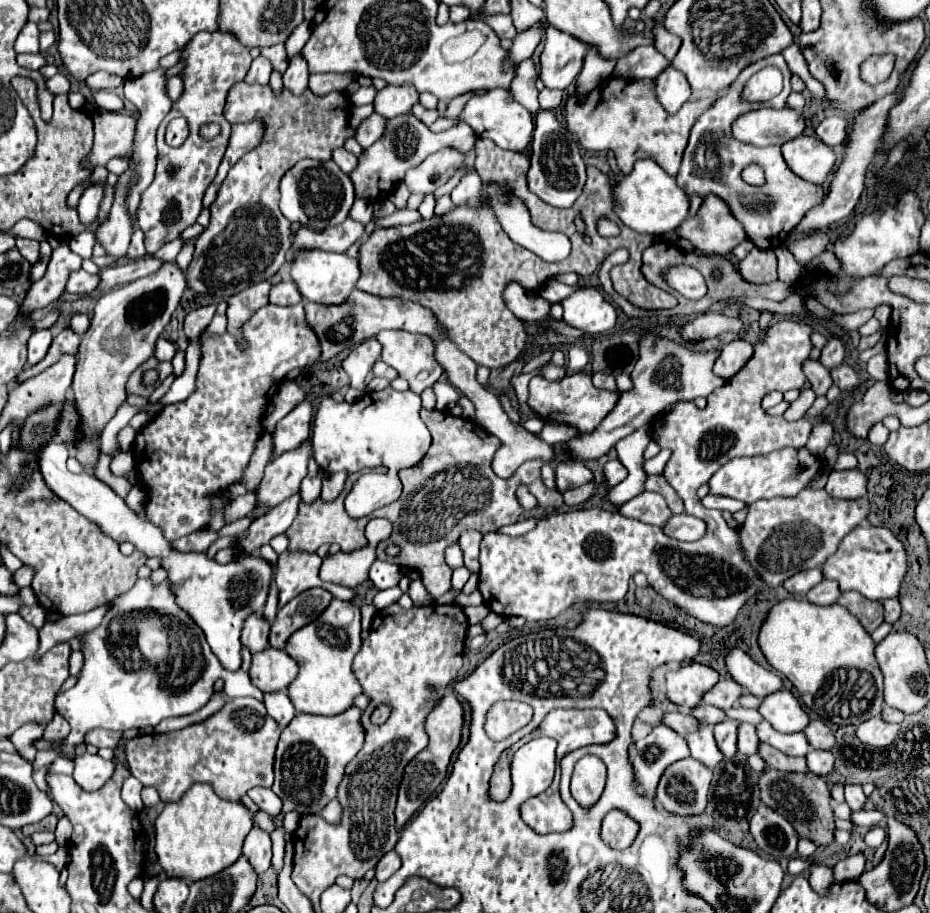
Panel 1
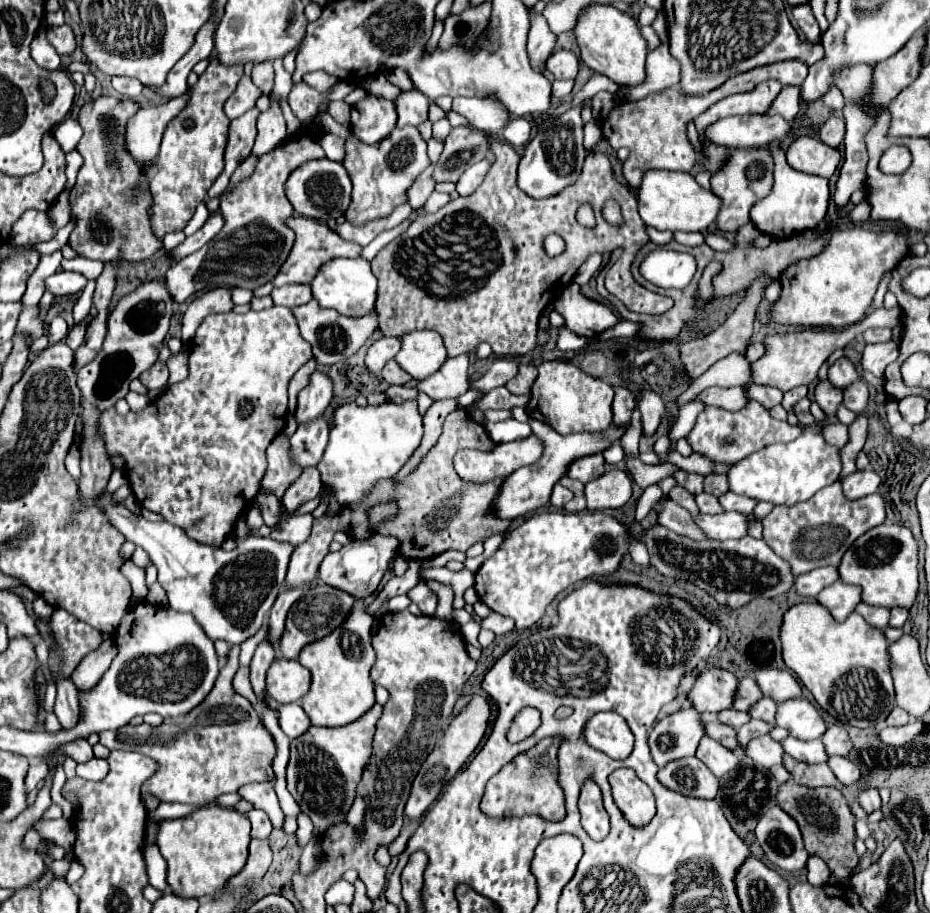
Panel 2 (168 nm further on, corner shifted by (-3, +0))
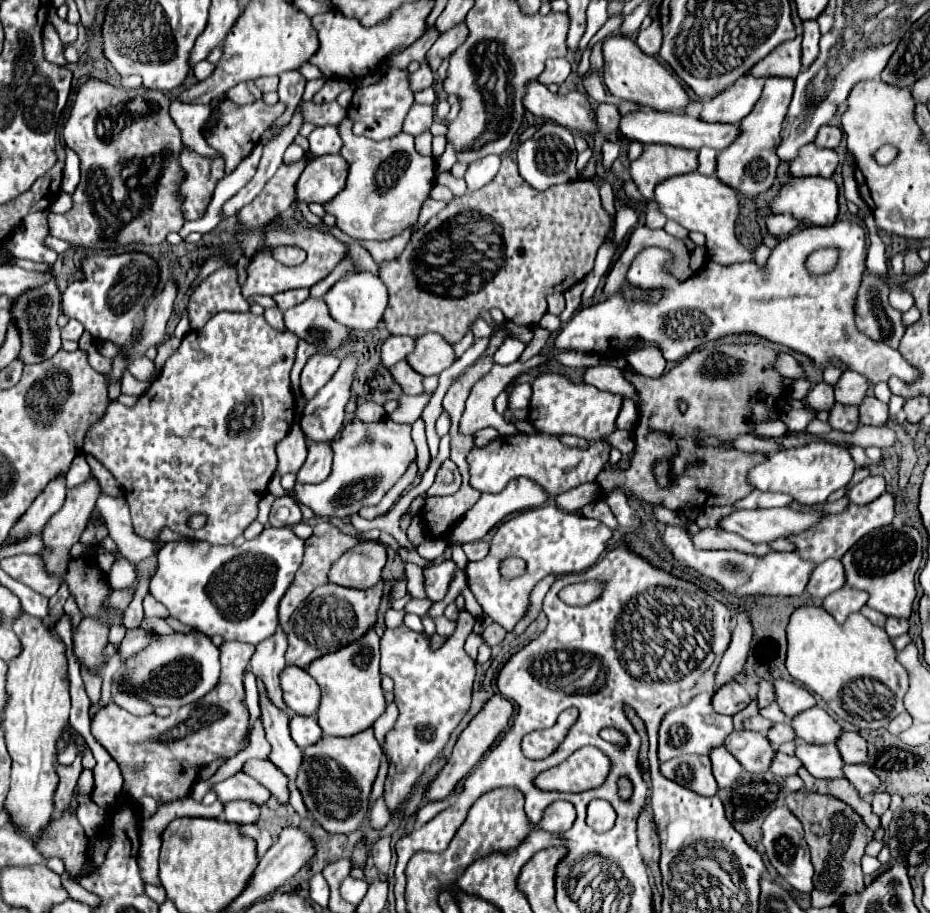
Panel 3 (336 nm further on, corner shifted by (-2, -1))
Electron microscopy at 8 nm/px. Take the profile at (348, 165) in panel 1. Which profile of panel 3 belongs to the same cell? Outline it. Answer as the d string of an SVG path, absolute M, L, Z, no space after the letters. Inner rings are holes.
M324 126L316 128L310 136L310 152L314 156L324 156L324 154L338 154L342 148L342 138L338 134L336 126Z

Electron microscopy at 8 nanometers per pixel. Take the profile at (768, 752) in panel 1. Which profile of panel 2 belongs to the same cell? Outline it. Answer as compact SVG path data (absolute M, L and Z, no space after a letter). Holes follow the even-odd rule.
M785 755L785 767L793 775L793 781L805 787L837 787L843 789L843 785L837 781L833 771L827 765L809 765L801 763L789 755Z

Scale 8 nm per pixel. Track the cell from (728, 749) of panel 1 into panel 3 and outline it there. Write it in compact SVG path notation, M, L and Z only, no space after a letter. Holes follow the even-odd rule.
M782 722L782 724L774 724L768 732L766 732L766 738L772 742L772 746L780 746L782 742L788 742L788 740L796 740L796 736L794 736L794 730L786 724L786 722Z

